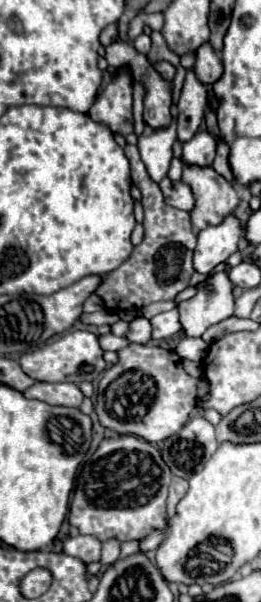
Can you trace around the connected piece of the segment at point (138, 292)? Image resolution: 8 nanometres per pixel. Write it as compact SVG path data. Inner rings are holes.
M135 145L125 147L125 157L131 163L131 179L133 185L139 187L143 199L143 209L145 209L145 237L143 241L133 249L131 257L121 263L121 267L113 269L111 273L105 275L103 283L97 289L97 295L103 299L107 309L113 309L115 313L127 311L131 307L145 307L155 301L173 301L179 291L189 287L191 275L193 275L193 251L197 237L191 229L191 217L187 211L169 207L163 201L163 193L155 181L145 171L145 165L141 163L139 151Z

